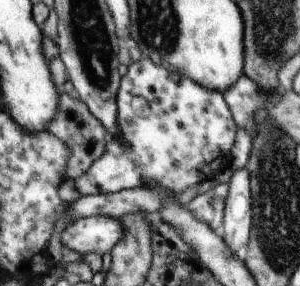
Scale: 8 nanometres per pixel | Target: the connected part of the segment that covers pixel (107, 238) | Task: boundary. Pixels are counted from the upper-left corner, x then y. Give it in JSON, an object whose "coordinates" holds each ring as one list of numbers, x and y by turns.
{"coordinates":[[91,216,76,219,61,232,61,242,66,251,104,256,111,252,124,236,124,226,119,219]]}

